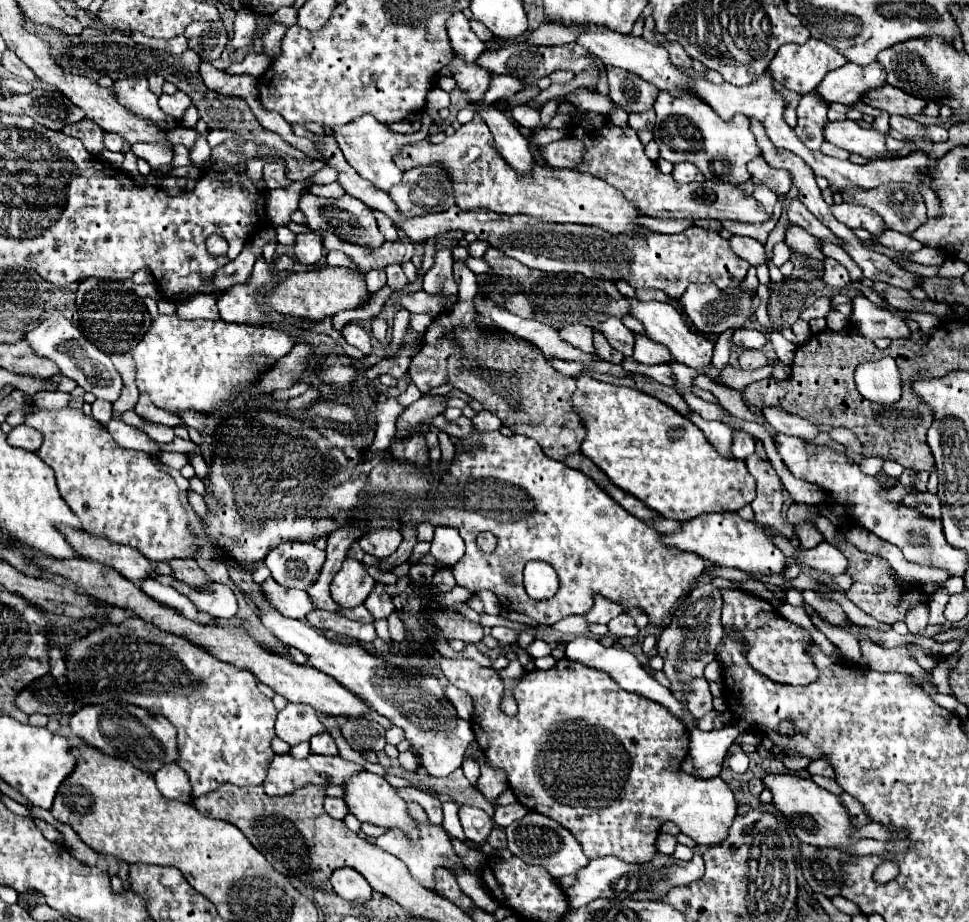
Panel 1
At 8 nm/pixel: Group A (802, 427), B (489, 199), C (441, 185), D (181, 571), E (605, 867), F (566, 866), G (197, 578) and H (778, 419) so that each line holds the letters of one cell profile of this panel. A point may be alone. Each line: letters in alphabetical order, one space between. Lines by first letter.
A H
B
C
D G
E
F

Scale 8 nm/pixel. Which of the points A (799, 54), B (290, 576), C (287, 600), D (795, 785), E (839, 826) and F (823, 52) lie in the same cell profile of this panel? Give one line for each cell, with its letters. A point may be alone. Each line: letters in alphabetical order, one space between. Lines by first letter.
A F
B
C
D E

